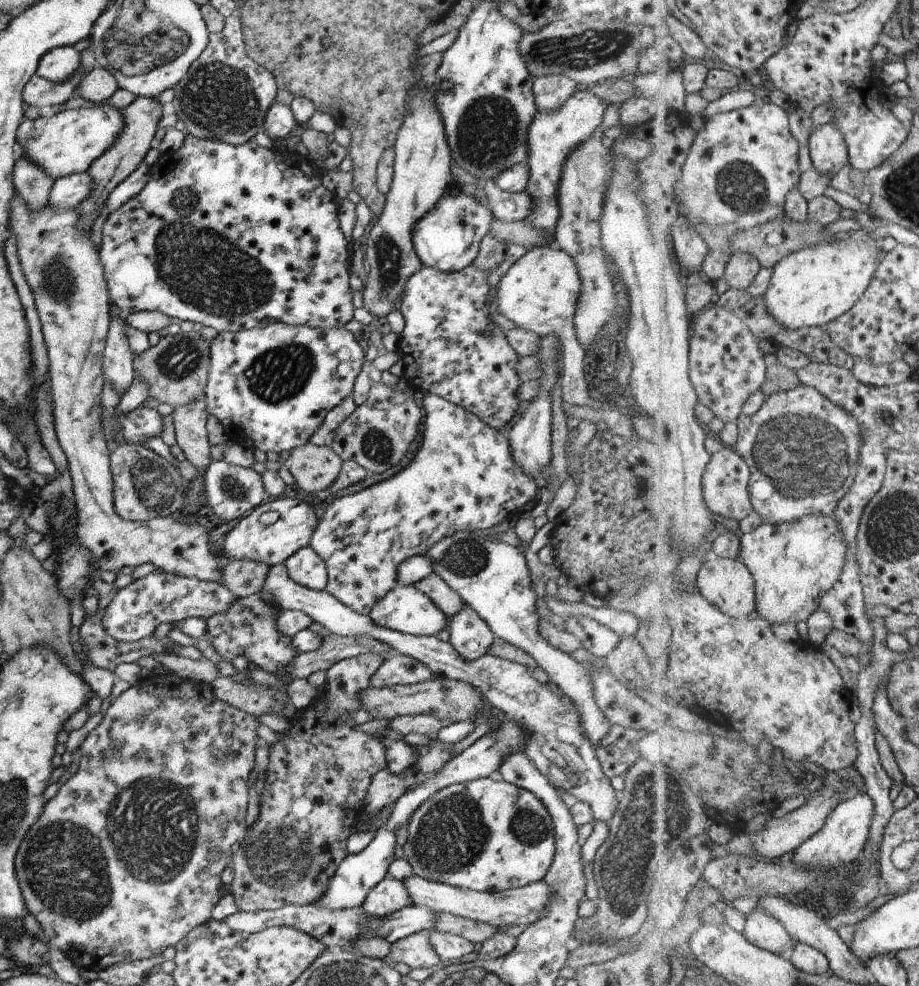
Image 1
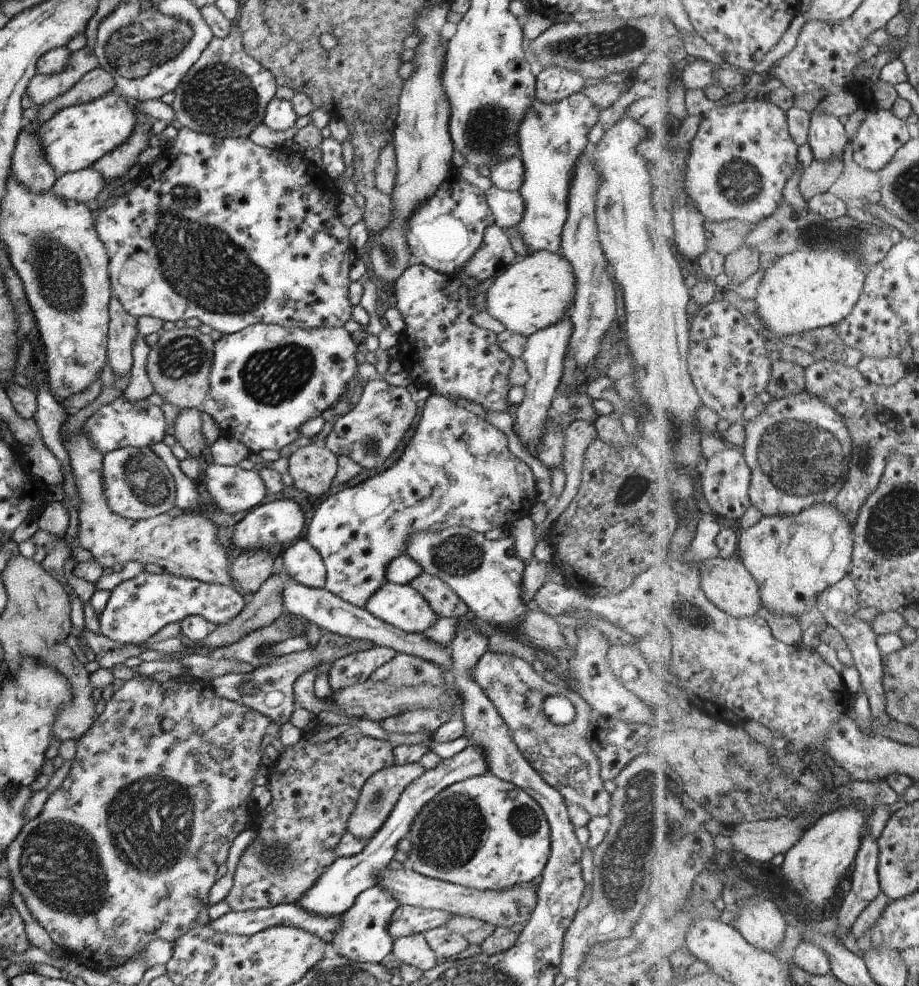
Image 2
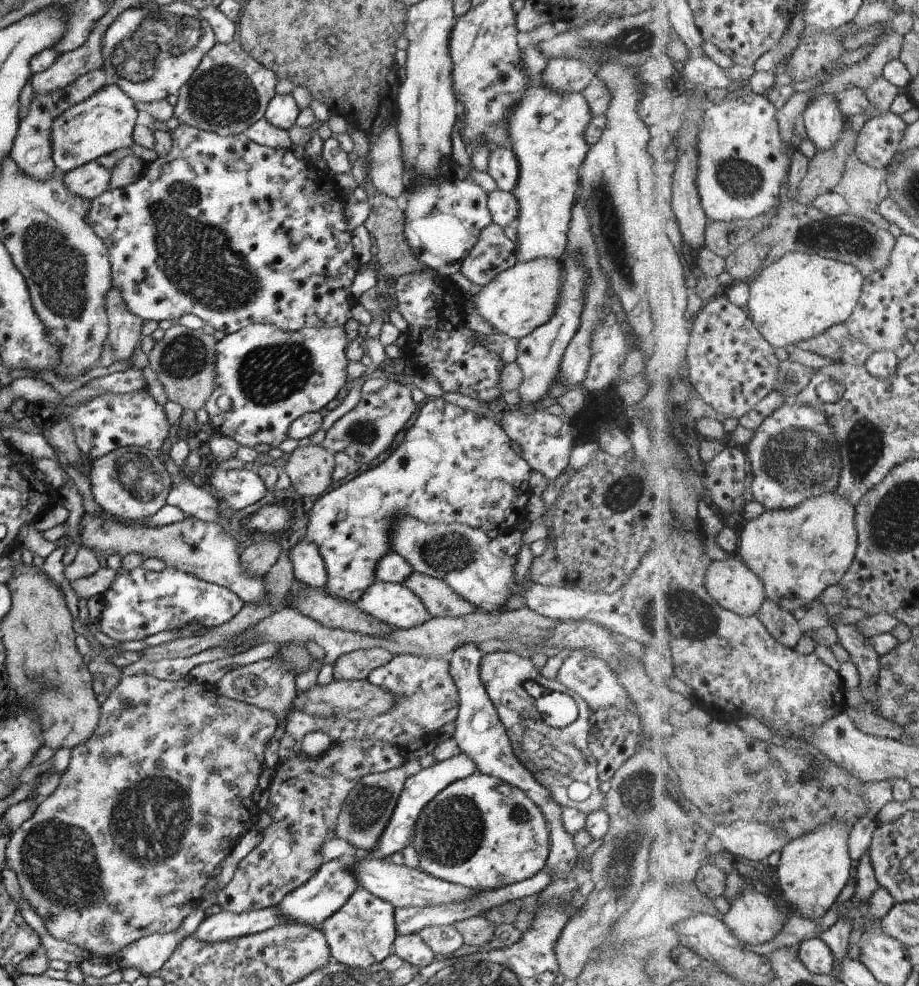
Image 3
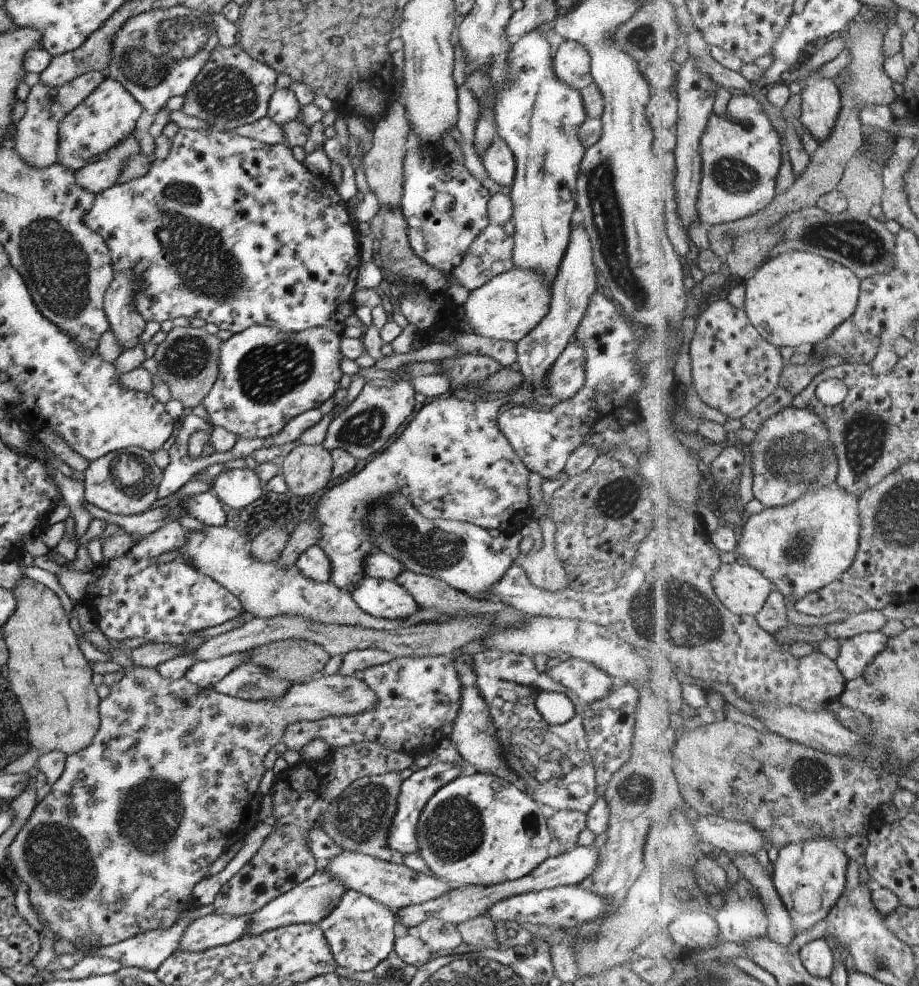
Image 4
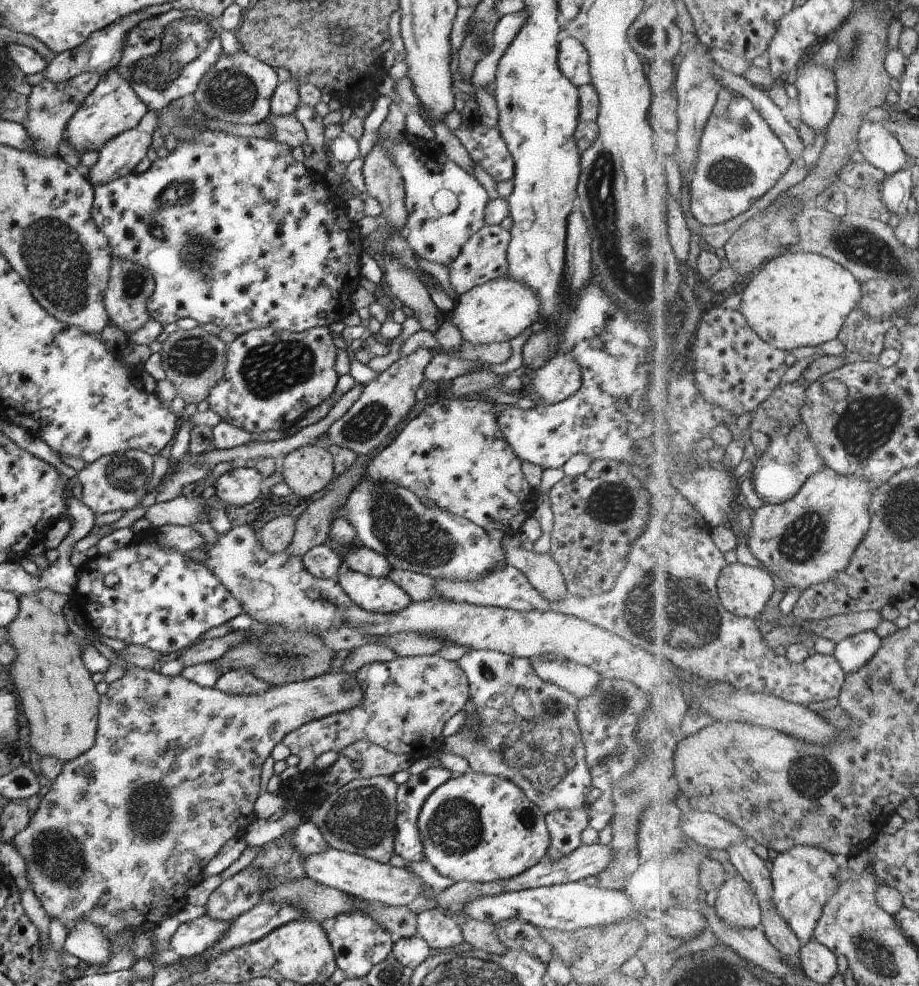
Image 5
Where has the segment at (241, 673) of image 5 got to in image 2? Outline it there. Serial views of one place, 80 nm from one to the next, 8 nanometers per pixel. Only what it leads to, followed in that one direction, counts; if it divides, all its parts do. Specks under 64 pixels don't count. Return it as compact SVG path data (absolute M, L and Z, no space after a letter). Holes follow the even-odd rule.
M322 632L322 636L314 648L303 651L288 653L279 657L274 657L267 664L256 664L255 668L247 674L225 674L217 676L209 681L212 692L219 698L237 702L242 706L247 706L263 716L267 716L274 727L289 721L291 712L296 708L293 700L293 683L303 672L311 670L321 664L321 662L333 663L337 658L357 652L357 650L367 650L374 645L367 640L351 639L350 637L341 637L329 632Z

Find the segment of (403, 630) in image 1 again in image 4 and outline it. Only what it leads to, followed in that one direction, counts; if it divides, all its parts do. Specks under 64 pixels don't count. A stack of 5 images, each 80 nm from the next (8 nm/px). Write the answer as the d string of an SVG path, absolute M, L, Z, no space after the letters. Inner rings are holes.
M362 577L353 584L349 596L360 611L374 618L403 620L418 608L409 592L391 580Z

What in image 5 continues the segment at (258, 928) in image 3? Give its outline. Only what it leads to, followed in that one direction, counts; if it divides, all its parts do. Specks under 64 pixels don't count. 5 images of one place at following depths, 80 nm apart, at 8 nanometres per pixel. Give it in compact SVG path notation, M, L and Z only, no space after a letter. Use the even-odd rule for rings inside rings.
M205 915L179 924L169 940L169 956L190 958L201 954L203 950L211 948L227 928L229 921L211 920Z

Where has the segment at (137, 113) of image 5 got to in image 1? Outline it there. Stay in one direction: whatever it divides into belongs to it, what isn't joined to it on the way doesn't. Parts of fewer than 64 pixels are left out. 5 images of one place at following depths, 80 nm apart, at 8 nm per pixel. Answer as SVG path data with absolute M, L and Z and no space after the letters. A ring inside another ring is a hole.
M107 102L96 108L65 109L49 118L23 118L16 130L17 152L53 180L73 173L85 173L91 161L111 146L122 124L121 110L113 109Z

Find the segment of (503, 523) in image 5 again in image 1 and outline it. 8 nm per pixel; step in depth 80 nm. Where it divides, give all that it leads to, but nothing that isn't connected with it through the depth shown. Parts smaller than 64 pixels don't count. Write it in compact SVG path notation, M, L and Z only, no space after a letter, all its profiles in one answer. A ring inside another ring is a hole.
M424 393L423 441L411 463L393 477L360 492L333 500L309 539L308 546L324 562L324 590L343 606L360 615L368 615L371 607L397 586L398 566L415 555L423 555L427 547L457 531L484 532L505 517L515 516L515 509L527 504L537 494L539 483L522 474L510 453L506 432L489 428L477 416L441 398Z

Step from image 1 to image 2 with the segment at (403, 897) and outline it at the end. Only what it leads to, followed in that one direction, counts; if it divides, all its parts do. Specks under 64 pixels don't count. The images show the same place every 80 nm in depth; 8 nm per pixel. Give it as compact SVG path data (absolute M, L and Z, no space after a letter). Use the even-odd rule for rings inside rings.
M381 884L359 892L359 895L355 896L353 906L339 914L339 926L333 930L331 944L334 945L337 954L357 963L380 963L392 950L394 939L389 936L389 918L397 906L397 902Z

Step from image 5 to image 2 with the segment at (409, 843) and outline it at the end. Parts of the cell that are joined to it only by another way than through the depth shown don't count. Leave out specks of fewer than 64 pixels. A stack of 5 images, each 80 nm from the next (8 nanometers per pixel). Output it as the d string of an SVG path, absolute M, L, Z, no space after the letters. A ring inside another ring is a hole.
M467 746L456 756L440 761L435 768L424 770L419 778L411 780L403 788L403 792L399 794L399 798L387 816L384 825L369 838L367 844L364 844L363 850L358 854L337 857L336 860L333 860L327 868L323 868L321 876L311 884L311 888L307 888L307 892L297 896L293 904L299 906L299 910L303 908L303 910L307 910L315 916L323 916L323 918L343 914L345 910L349 910L349 906L353 906L353 902L355 902L355 896L367 888L372 888L377 882L377 878L380 878L377 874L383 870L385 864L393 859L397 843L406 838L407 832L409 832L409 828L421 808L447 786L473 776L479 776L479 774L486 774L485 768L487 768L487 764L485 764L481 750L477 746Z

